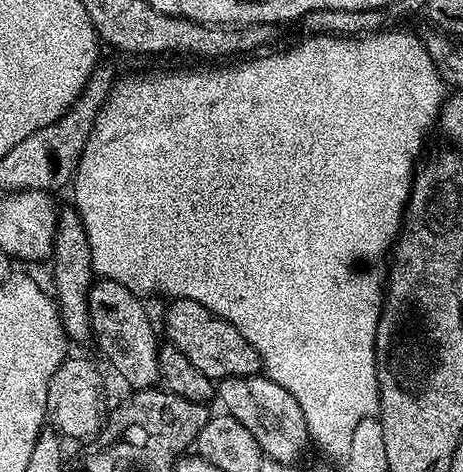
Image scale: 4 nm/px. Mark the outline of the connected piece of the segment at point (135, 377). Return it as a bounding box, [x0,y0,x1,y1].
[91,281,160,390]

